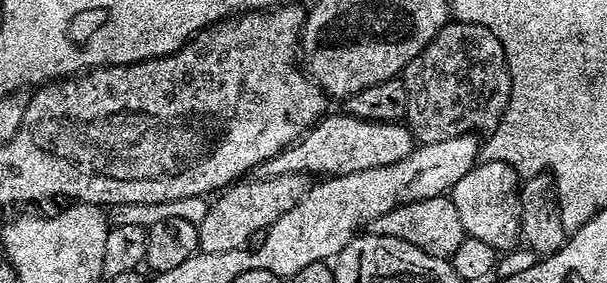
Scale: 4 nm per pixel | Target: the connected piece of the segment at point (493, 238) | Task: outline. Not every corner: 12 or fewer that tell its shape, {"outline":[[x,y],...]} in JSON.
{"outline":[[475,164],[448,196],[467,237],[520,241],[520,174]]}

